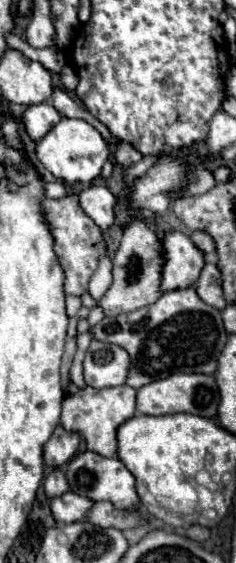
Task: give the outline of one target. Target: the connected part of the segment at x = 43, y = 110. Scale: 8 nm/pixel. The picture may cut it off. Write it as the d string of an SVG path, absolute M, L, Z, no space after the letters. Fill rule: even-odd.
M47 102L29 106L23 112L25 130L31 136L31 140L35 140L35 142L39 142L59 120L61 120L61 114L51 104L47 104Z

